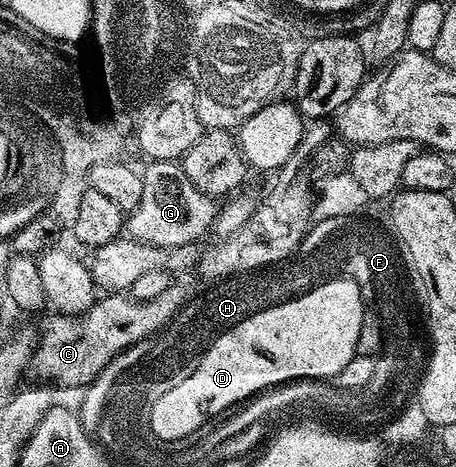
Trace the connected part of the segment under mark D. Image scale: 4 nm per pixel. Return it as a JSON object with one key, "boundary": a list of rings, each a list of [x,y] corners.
{"boundary":[[[329,281],[327,287],[307,291],[307,299],[299,299],[291,307],[267,311],[267,315],[243,323],[239,331],[231,331],[227,339],[215,343],[215,351],[203,359],[203,367],[157,401],[152,408],[153,433],[175,445],[204,430],[207,419],[218,417],[223,403],[231,403],[263,383],[275,383],[287,375],[336,375],[357,354],[365,314],[363,299],[364,292],[351,287],[350,281]]]}

